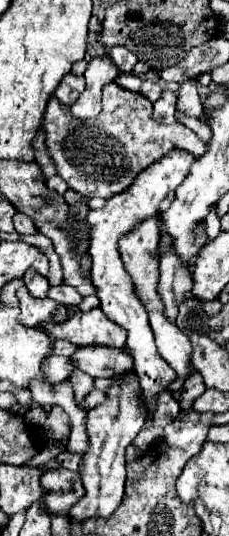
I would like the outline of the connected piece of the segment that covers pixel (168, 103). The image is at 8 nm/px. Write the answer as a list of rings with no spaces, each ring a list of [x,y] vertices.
[[[164,91],[162,97],[154,103],[154,119],[158,123],[174,123],[176,117],[174,117],[174,111],[176,111],[176,93],[174,91]]]

